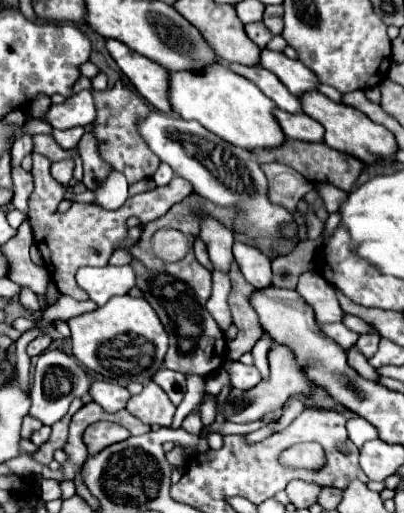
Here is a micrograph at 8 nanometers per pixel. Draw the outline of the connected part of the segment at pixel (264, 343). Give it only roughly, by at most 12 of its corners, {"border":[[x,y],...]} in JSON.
{"border":[[269,335],[253,347],[253,365],[265,379],[269,375],[267,353],[273,341]]}

